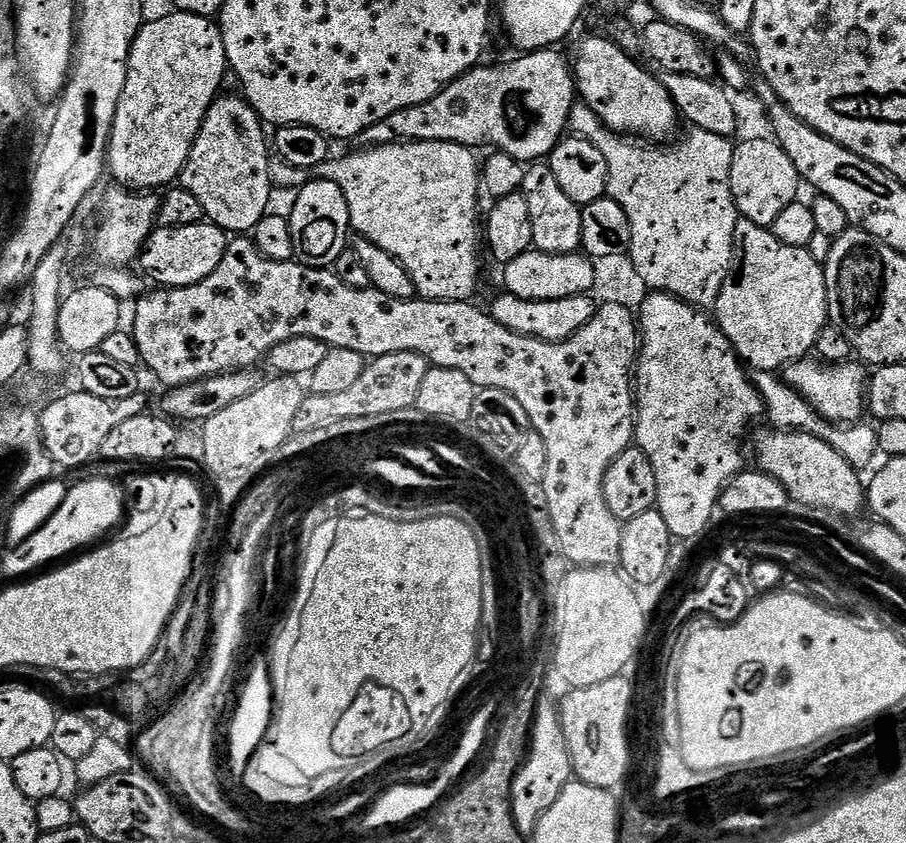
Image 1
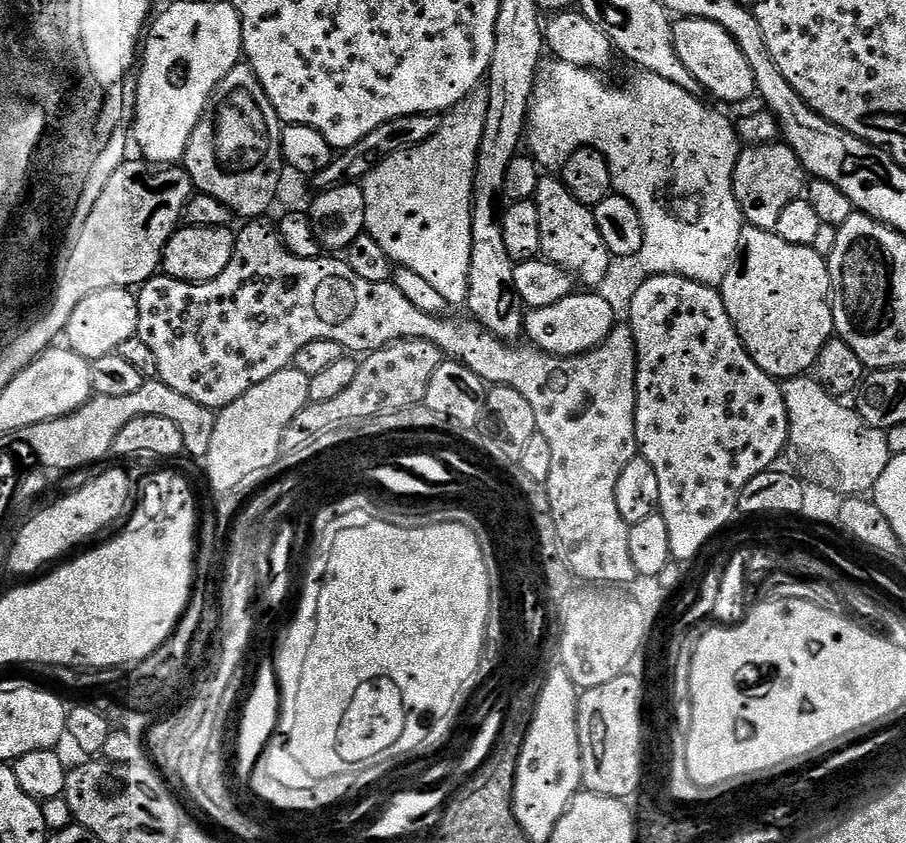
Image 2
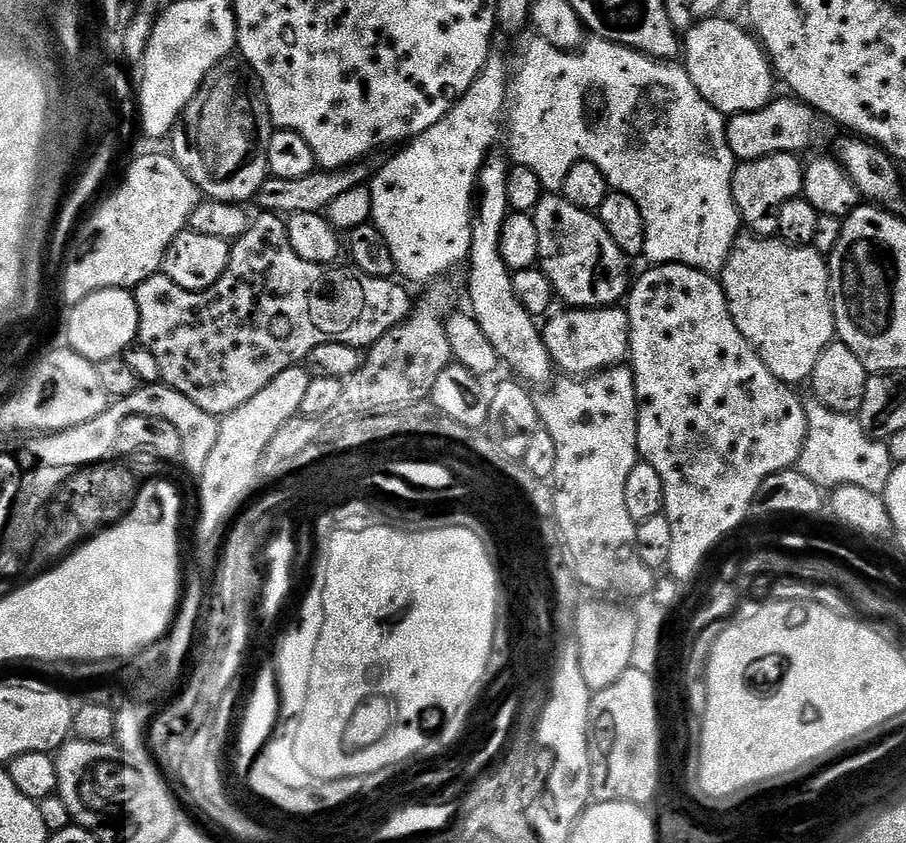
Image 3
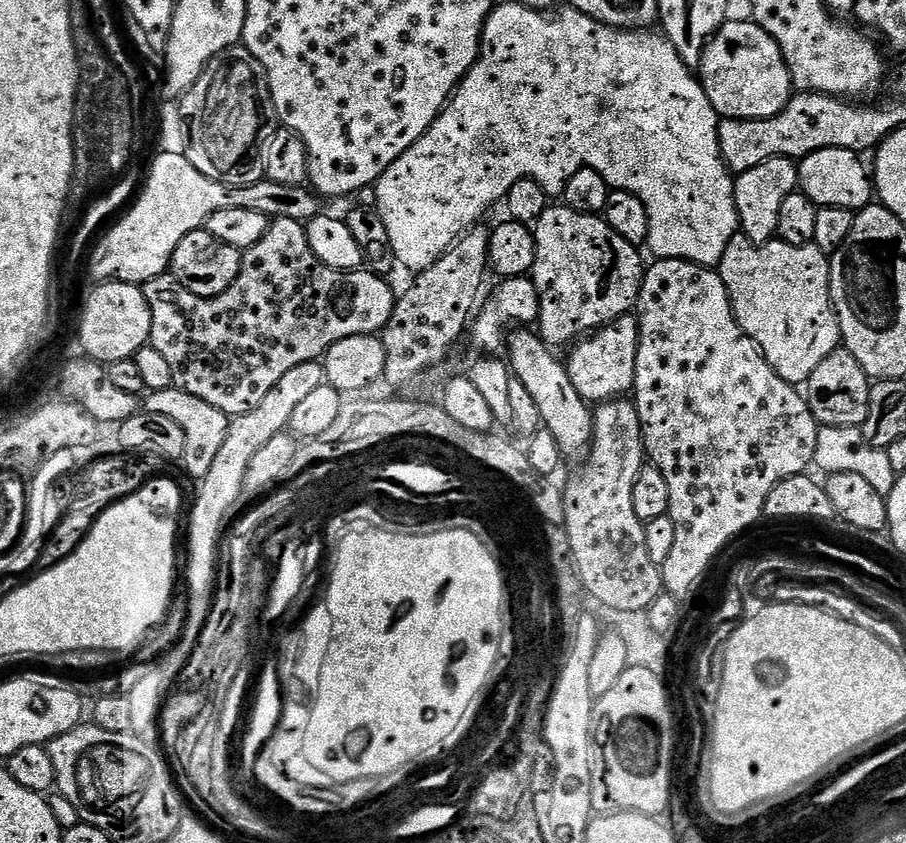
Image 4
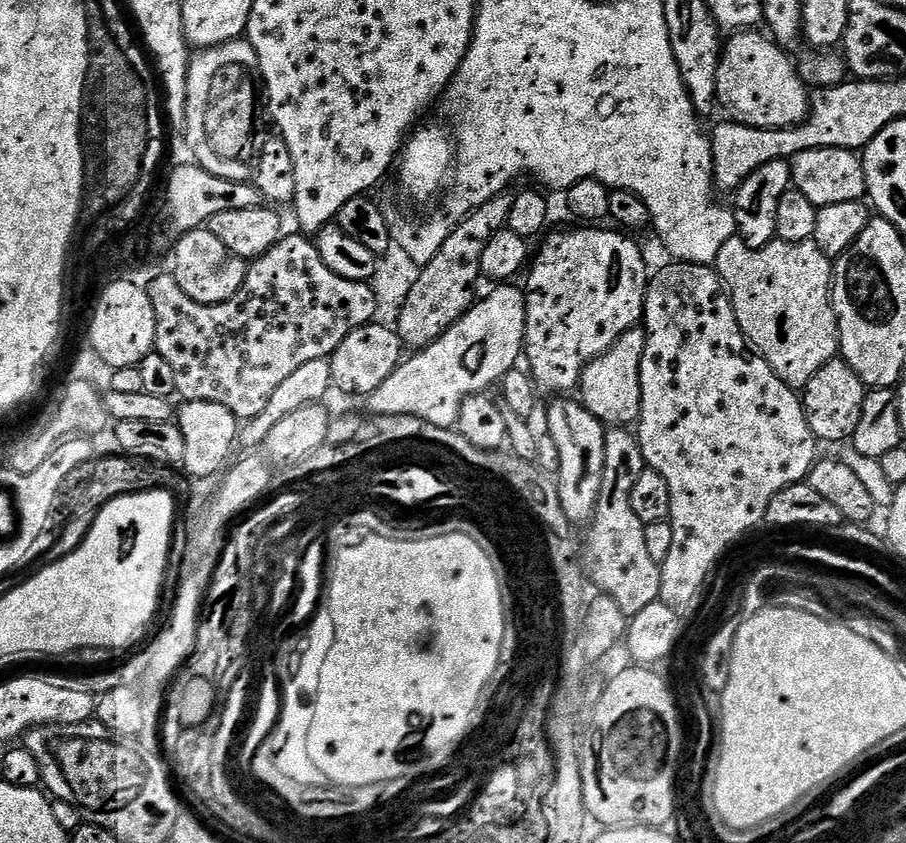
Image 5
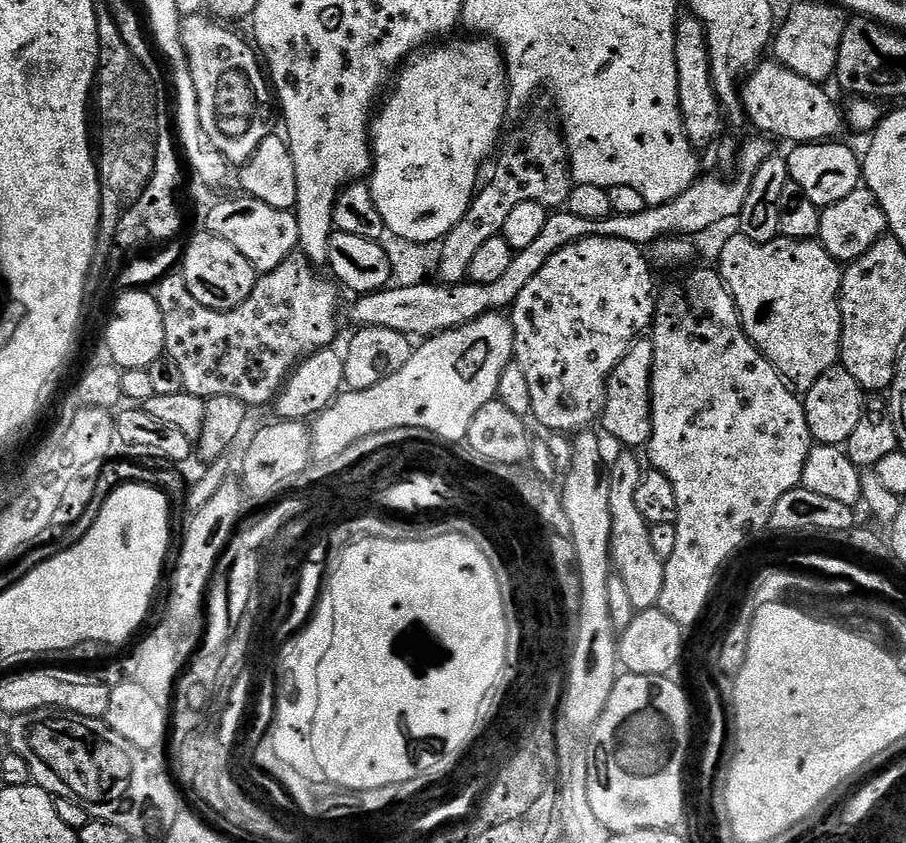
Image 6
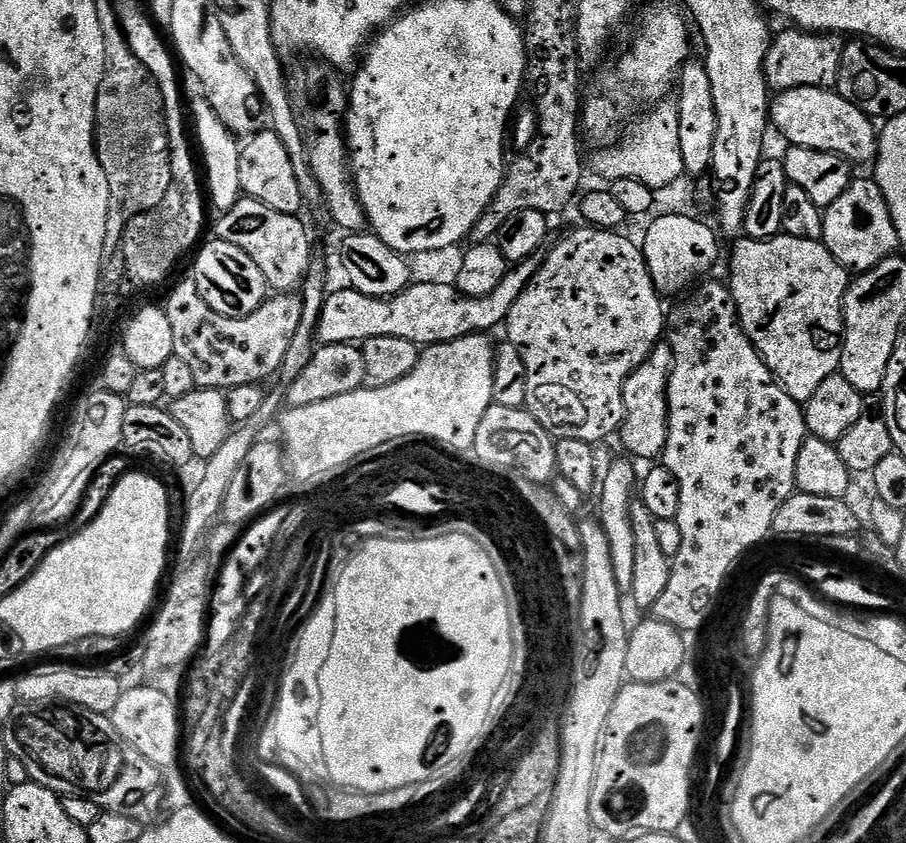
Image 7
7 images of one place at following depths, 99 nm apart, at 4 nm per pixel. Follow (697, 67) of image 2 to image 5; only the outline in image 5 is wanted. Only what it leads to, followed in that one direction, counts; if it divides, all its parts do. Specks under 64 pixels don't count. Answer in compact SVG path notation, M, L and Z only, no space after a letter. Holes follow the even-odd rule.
M745 30L729 35L723 45L718 66L719 107L729 112L731 119L738 124L754 126L755 128L793 128L808 116L809 89L800 76L800 69L787 56L785 49L769 38L763 31Z

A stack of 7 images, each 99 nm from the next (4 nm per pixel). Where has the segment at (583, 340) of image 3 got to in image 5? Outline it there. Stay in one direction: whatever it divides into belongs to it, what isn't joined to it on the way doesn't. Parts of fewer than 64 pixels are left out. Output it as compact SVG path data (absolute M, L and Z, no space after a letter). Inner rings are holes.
M637 326L622 334L610 350L590 361L580 376L578 399L590 414L594 414L605 426L628 428L640 419L642 406L642 354L646 346L643 327Z

